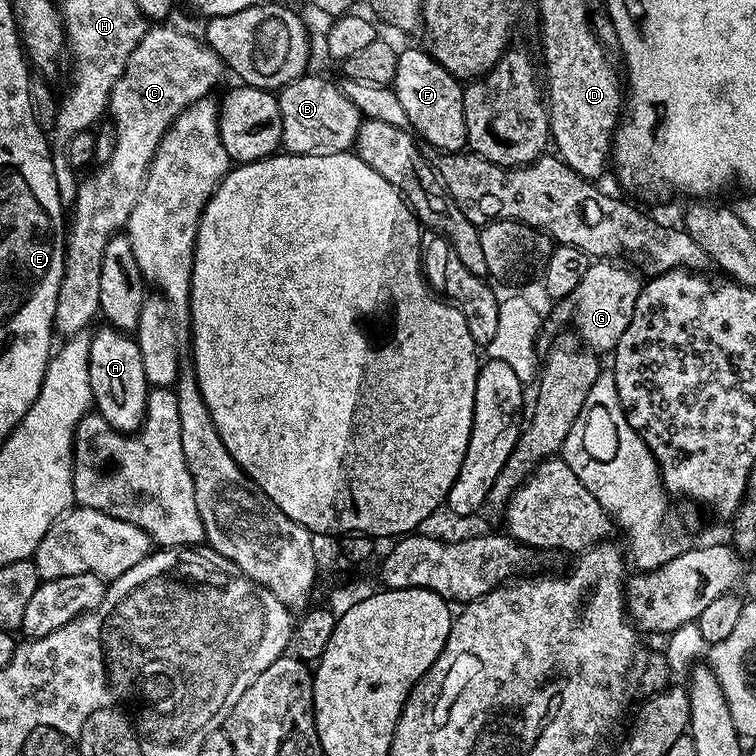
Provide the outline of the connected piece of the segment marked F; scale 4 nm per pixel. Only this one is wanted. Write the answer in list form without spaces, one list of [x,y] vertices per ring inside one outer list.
[[[423,47],[408,48],[397,55],[391,87],[398,102],[402,102],[402,110],[406,110],[406,118],[410,118],[412,132],[420,140],[430,142],[441,152],[459,152],[467,145],[461,81],[449,74]]]

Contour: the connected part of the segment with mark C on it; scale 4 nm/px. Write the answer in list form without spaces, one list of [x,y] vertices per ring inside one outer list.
[[[152,26],[147,29],[142,38],[142,42],[138,42],[138,46],[134,46],[134,50],[130,54],[130,58],[126,62],[126,66],[122,70],[122,74],[118,78],[118,82],[114,82],[114,90],[110,94],[110,102],[108,103],[107,115],[110,117],[111,123],[116,125],[116,145],[114,146],[114,154],[110,154],[108,161],[105,164],[99,165],[95,170],[93,176],[88,176],[79,181],[76,186],[76,201],[70,206],[70,231],[66,236],[66,243],[64,246],[64,277],[60,283],[58,290],[58,302],[56,303],[56,323],[54,325],[57,333],[61,332],[61,337],[67,338],[85,331],[89,327],[88,323],[92,319],[97,319],[100,311],[100,280],[102,275],[102,253],[106,250],[106,242],[110,242],[112,236],[117,235],[127,225],[130,214],[134,210],[134,206],[138,202],[138,198],[142,194],[142,186],[144,179],[148,173],[150,162],[154,158],[154,154],[158,150],[158,146],[162,142],[162,138],[166,134],[166,130],[174,122],[174,118],[178,118],[178,114],[182,114],[184,108],[190,107],[196,100],[205,99],[209,95],[208,92],[220,80],[220,68],[222,72],[222,61],[220,55],[212,48],[209,48],[207,43],[195,40],[192,36],[187,36],[184,32],[179,32],[176,28],[164,28],[168,26]]]

